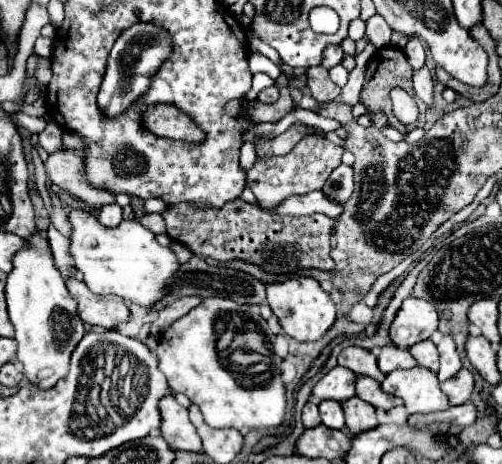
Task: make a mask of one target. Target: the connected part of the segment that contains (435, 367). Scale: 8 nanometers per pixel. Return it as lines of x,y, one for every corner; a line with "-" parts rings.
421,341
421,343
413,345
409,351
421,367
427,367
435,373
439,371
439,353
437,353
437,347
433,341

